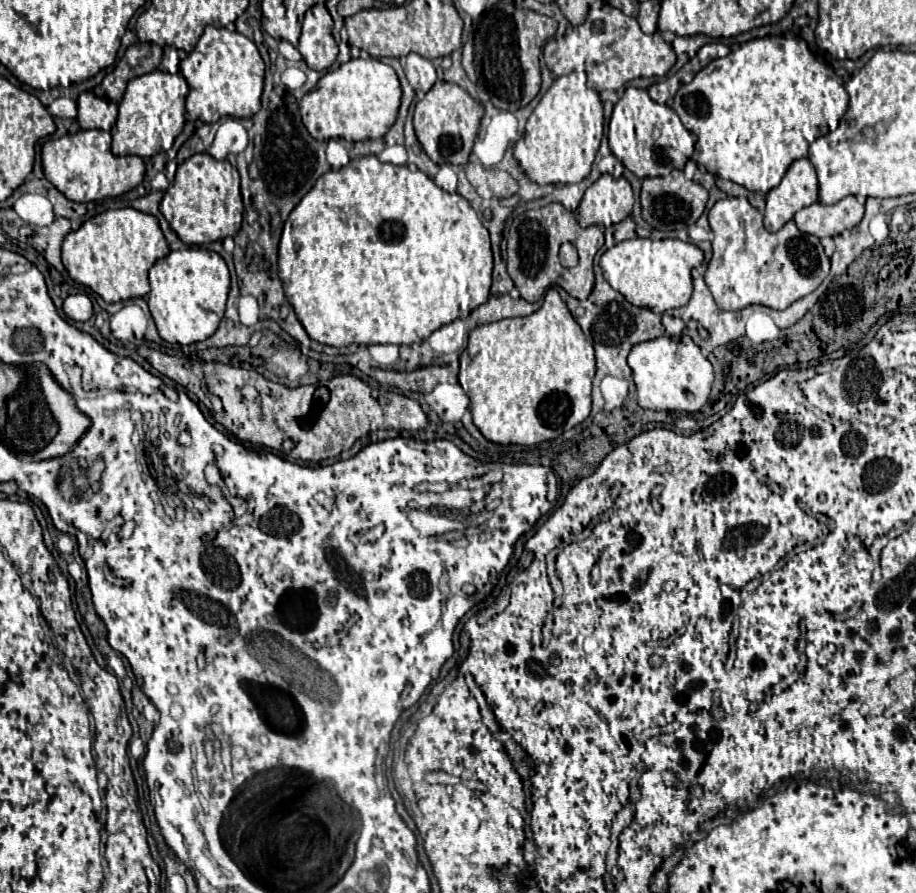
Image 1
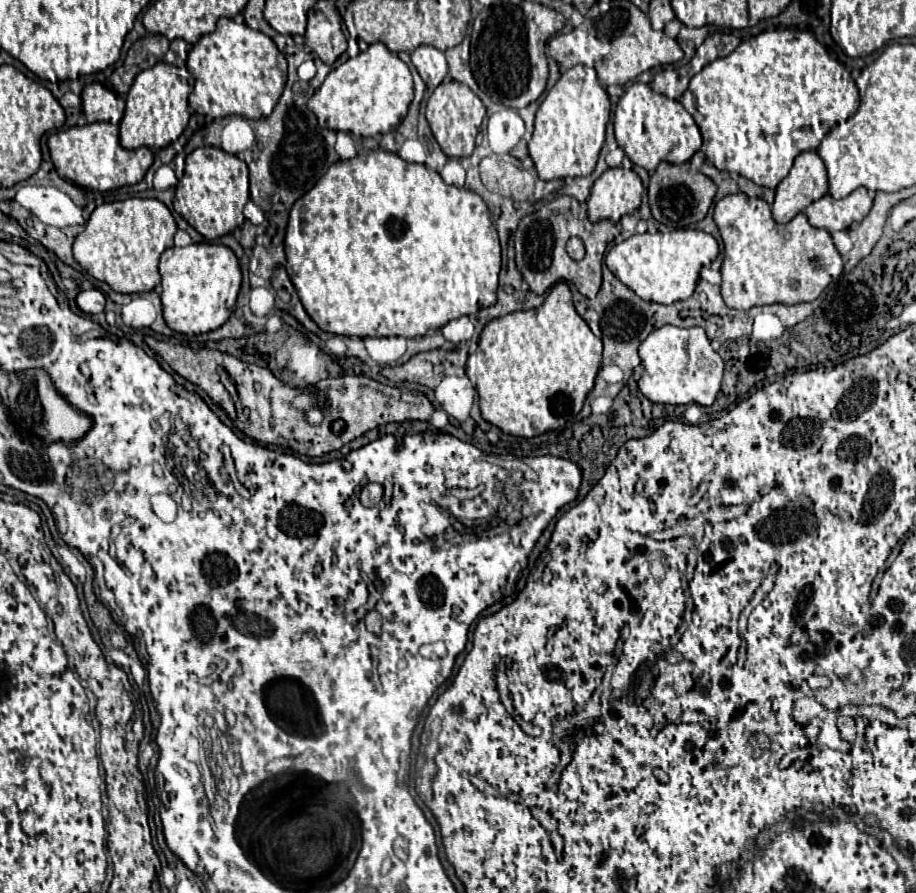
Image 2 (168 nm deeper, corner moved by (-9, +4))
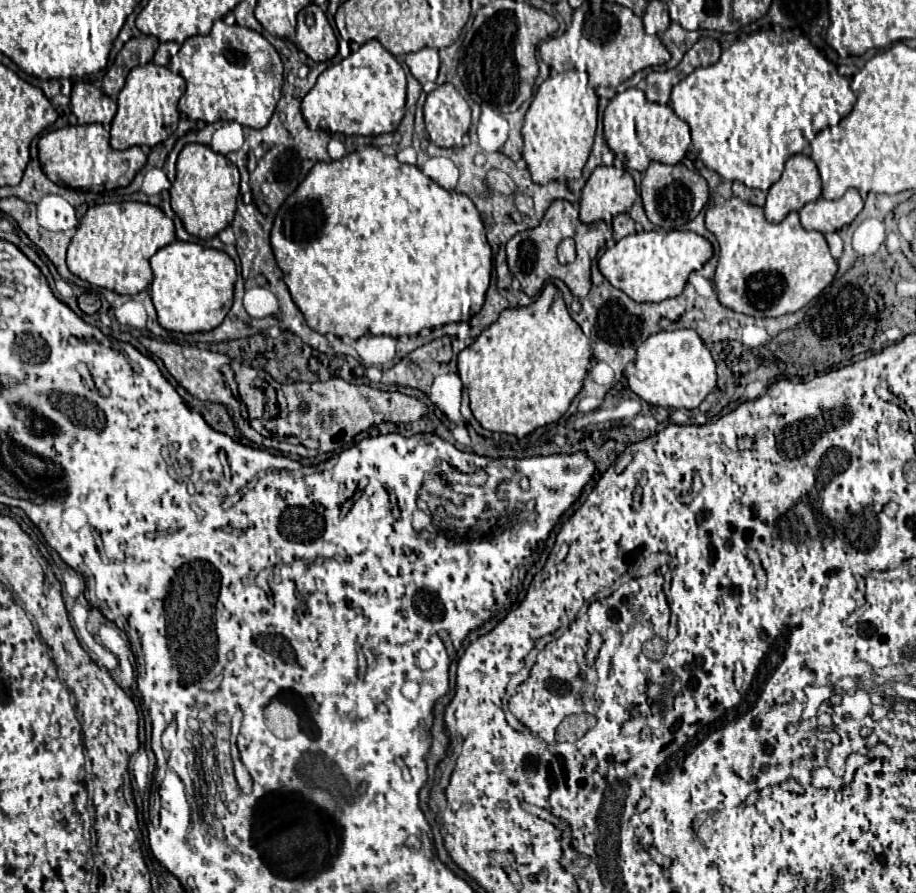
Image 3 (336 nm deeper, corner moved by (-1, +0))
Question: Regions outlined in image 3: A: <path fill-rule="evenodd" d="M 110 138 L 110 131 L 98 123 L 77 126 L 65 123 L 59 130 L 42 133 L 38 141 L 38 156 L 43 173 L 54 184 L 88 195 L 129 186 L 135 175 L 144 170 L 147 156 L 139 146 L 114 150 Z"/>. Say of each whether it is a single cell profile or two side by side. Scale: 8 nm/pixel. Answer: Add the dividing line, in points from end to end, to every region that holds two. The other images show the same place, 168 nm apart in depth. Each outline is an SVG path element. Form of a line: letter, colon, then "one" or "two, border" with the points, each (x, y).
A: one

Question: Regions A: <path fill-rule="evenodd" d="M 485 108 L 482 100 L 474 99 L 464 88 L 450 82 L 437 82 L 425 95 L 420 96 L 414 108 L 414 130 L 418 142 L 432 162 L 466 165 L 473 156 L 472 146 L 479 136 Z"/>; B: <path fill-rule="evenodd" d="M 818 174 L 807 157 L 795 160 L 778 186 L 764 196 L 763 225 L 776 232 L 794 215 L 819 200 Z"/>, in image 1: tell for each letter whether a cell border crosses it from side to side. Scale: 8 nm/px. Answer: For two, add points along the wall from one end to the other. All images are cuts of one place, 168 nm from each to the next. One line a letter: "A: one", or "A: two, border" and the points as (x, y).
A: one
B: one

